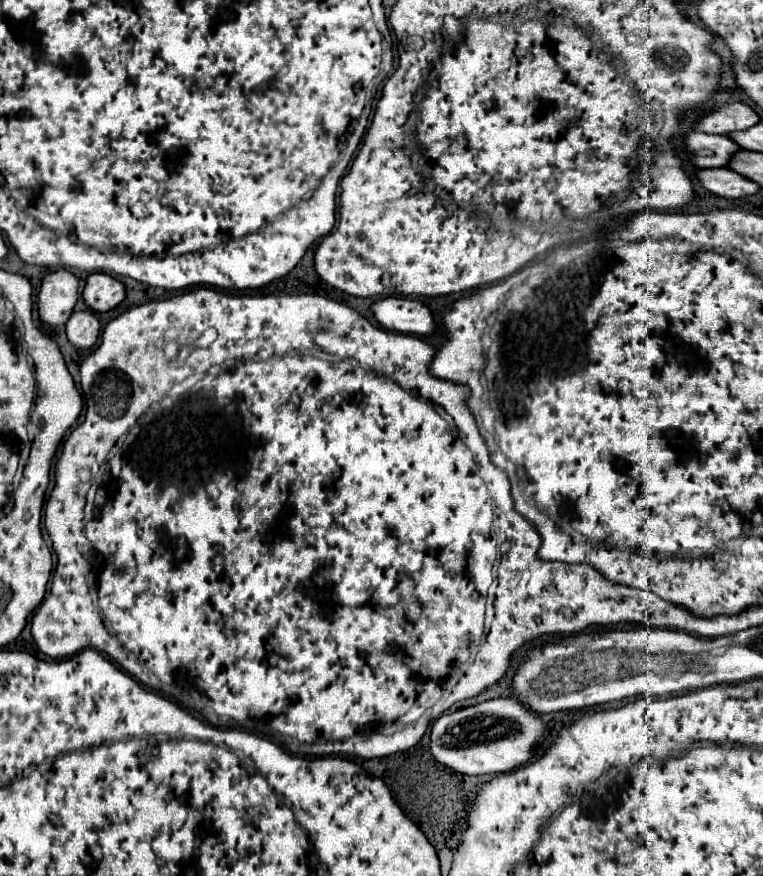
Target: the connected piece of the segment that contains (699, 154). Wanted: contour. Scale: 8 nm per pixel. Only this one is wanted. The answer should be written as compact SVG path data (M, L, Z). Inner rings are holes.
M688 132L686 148L694 154L694 164L698 168L722 168L726 166L736 152L742 148L728 136L716 136L716 134L704 134L704 132Z

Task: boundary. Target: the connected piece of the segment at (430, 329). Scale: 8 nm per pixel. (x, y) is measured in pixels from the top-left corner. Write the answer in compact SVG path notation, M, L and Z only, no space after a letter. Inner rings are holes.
M384 298L378 300L372 310L378 322L388 330L416 336L430 336L438 330L430 308L418 300Z

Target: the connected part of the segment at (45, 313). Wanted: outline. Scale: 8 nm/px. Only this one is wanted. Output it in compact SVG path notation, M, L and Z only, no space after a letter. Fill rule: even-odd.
M58 268L42 278L38 316L48 326L66 324L78 300L78 278L68 268Z

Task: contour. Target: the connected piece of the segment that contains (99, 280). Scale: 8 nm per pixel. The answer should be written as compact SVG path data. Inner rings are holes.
M94 272L86 280L86 288L82 292L84 302L98 312L112 310L126 298L126 286L104 272Z

